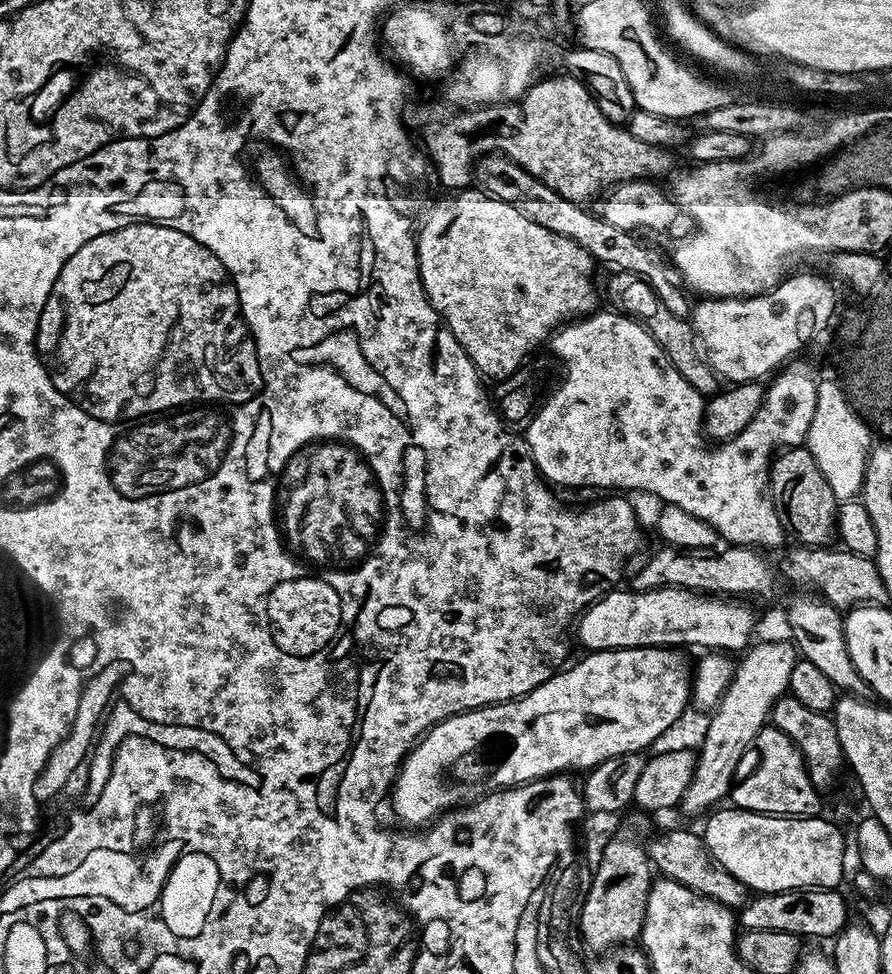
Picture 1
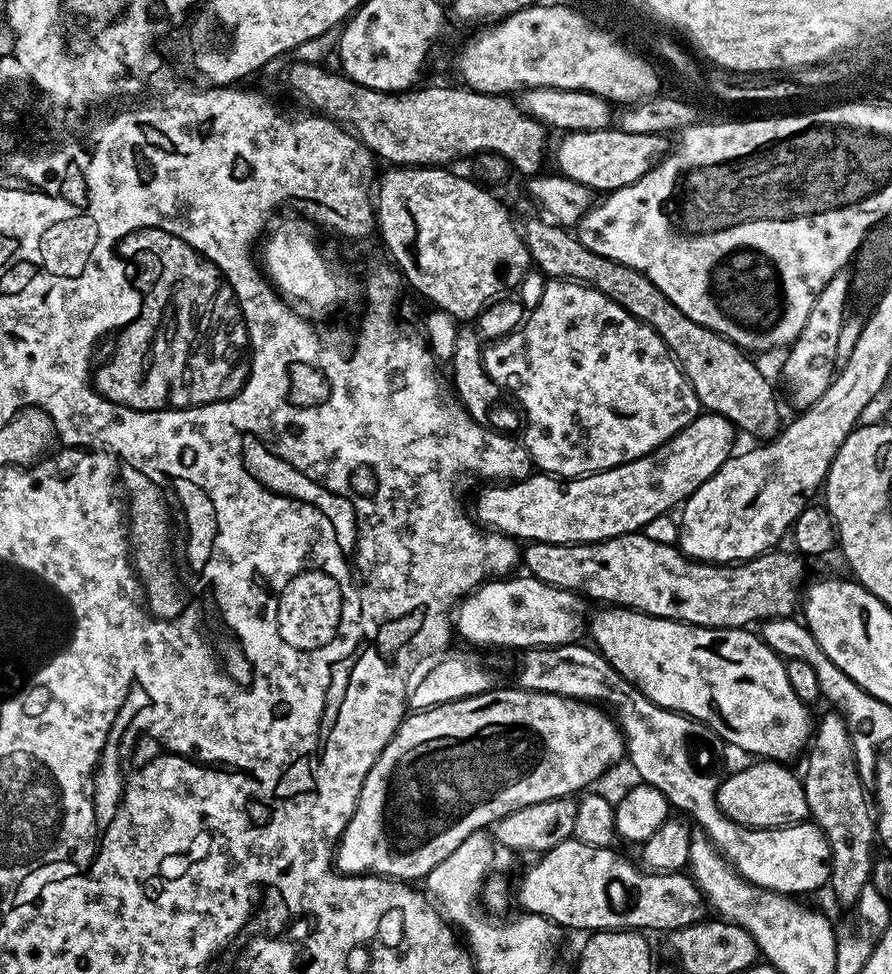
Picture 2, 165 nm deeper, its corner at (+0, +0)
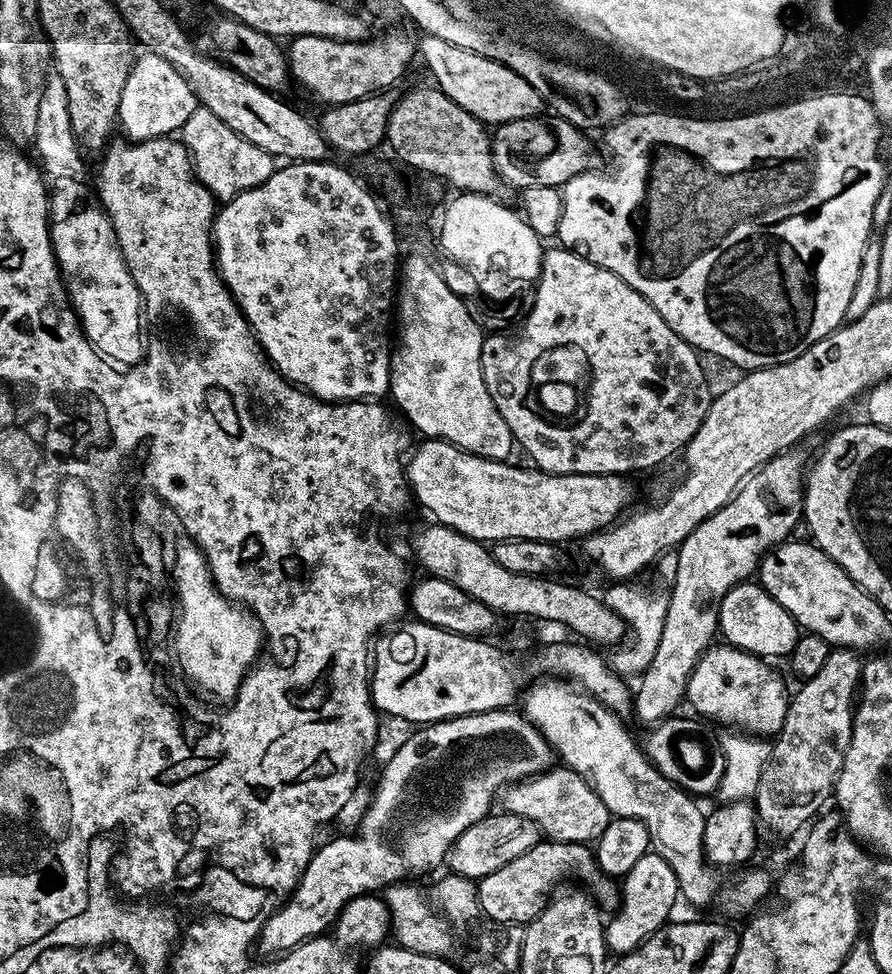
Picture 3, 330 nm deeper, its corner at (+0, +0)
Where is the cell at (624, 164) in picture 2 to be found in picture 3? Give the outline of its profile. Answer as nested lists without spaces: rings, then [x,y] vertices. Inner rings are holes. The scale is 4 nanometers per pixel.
[[[541,114],[534,118],[522,118],[518,122],[506,122],[499,125],[491,133],[492,157],[496,166],[496,172],[500,179],[513,189],[519,190],[526,186],[550,186],[560,188],[567,180],[578,174],[589,171],[596,160],[596,152],[592,144],[587,140],[585,133],[576,125],[555,114]]]

